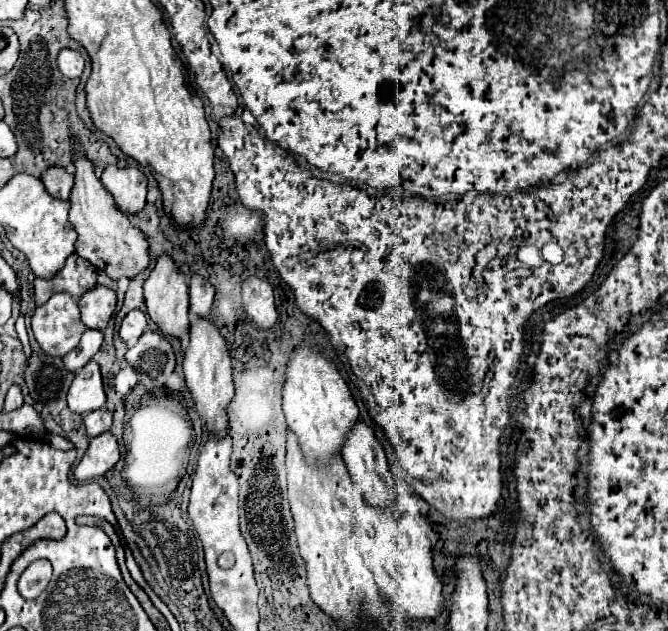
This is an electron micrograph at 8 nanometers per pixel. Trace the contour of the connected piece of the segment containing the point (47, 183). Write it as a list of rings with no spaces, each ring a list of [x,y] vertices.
[[[50,165],[42,175],[40,181],[44,183],[44,187],[48,189],[50,195],[60,197],[60,199],[68,199],[70,197],[70,189],[74,185],[74,175],[68,173],[64,167],[60,165]]]

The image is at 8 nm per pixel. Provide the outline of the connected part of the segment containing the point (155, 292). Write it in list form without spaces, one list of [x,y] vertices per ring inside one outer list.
[[[162,255],[158,259],[154,271],[144,281],[144,299],[146,299],[146,307],[148,307],[148,317],[160,327],[162,333],[176,337],[176,339],[182,339],[184,335],[188,335],[188,327],[190,327],[188,285],[186,285],[186,277],[174,267],[174,261],[168,255]]]

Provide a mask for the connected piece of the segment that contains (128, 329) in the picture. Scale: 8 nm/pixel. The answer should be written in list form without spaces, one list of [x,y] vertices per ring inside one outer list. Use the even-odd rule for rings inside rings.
[[[138,309],[130,311],[130,313],[124,317],[124,321],[122,321],[118,333],[120,333],[120,337],[124,339],[124,343],[126,343],[128,347],[132,347],[132,345],[140,339],[140,335],[142,335],[144,329],[146,329],[146,321],[148,321],[148,317],[146,317],[142,311],[138,311]]]

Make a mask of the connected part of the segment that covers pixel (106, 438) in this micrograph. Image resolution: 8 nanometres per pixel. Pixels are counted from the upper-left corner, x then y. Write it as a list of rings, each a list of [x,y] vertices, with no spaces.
[[[102,433],[90,439],[90,445],[74,469],[76,481],[88,481],[92,477],[100,477],[110,471],[120,459],[118,441],[112,433]]]

